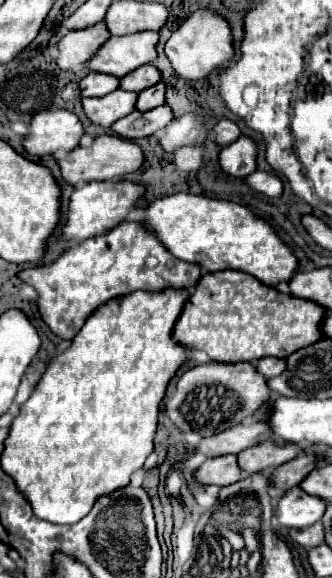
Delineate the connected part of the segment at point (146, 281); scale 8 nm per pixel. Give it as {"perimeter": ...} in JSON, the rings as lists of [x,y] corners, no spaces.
{"perimeter":[[[125,221],[105,235],[69,247],[53,263],[19,271],[17,277],[37,291],[37,307],[45,325],[57,337],[73,339],[85,325],[85,319],[107,301],[139,289],[193,289],[201,277],[201,269],[195,263],[175,259],[161,243],[157,243],[157,237],[151,231],[145,231],[141,223]]]}

